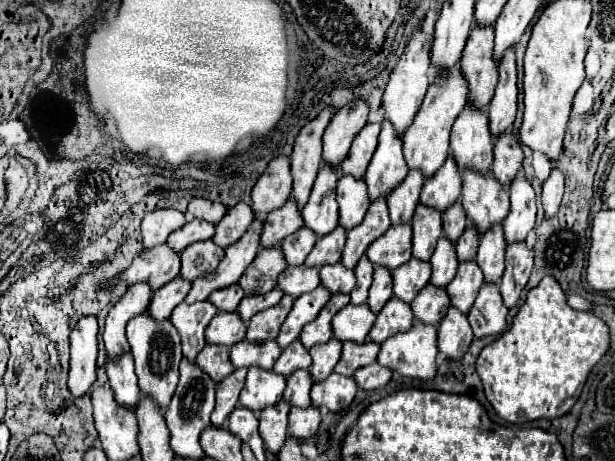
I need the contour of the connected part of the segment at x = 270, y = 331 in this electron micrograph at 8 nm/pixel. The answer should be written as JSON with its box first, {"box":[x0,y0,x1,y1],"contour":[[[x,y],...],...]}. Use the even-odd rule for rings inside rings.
{"box":[246,297,294,343],"contour":[[[282,297],[282,301],[278,305],[274,305],[270,311],[256,313],[248,321],[246,339],[252,341],[252,343],[262,343],[262,341],[268,341],[268,339],[276,339],[284,319],[288,317],[288,313],[292,309],[292,303],[294,303],[292,297]]]}

